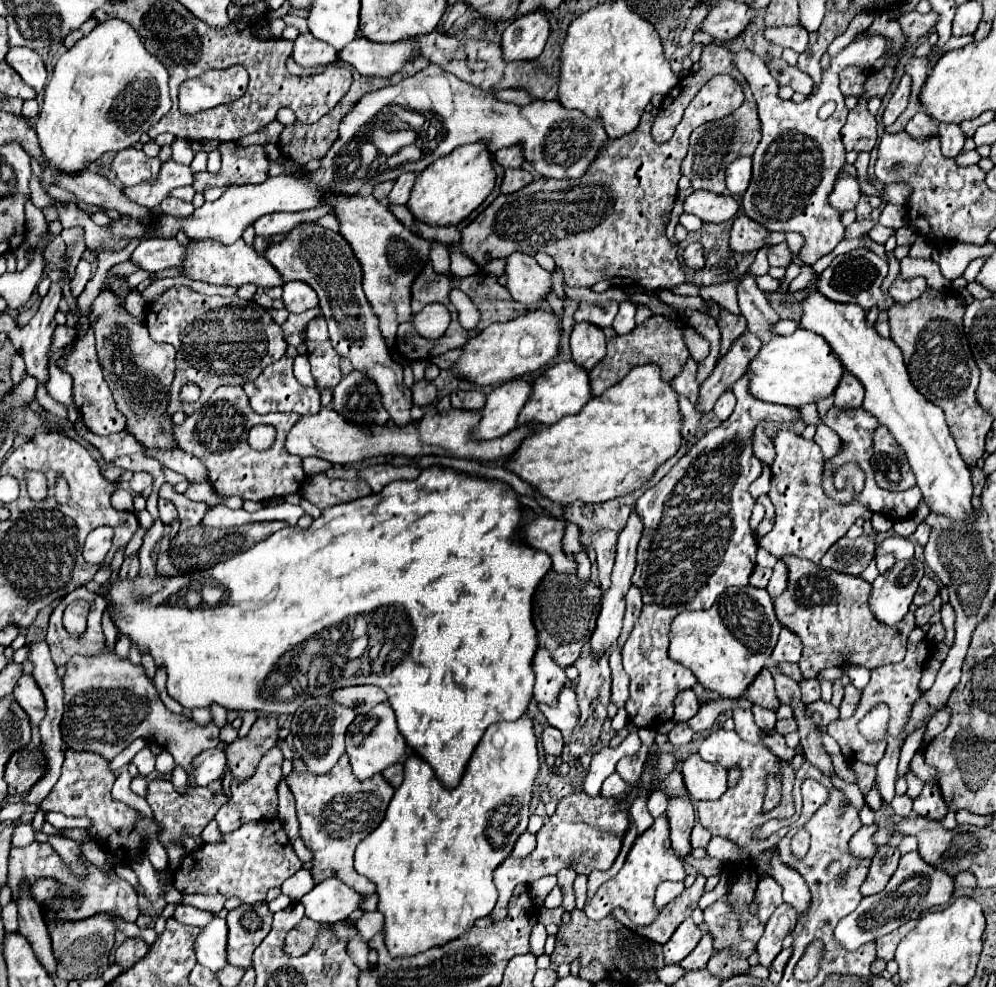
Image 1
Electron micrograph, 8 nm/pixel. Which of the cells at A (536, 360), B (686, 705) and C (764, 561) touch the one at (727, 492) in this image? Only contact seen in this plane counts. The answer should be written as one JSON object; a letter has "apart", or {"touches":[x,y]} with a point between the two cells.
{"A":"apart","B":{"touches":[675,697]},"C":{"touches":[755,555]}}

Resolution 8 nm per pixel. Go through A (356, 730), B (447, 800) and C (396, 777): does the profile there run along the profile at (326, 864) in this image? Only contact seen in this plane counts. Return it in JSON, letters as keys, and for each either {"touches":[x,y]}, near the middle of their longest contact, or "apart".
{"A":{"touches":[354,773]},"B":{"touches":[364,838]},"C":{"touches":[387,782]}}

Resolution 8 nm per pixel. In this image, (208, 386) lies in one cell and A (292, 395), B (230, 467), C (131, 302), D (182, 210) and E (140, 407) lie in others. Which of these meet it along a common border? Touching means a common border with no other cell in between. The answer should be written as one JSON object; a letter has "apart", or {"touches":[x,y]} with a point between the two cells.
{"A":{"touches":[267,366]},"B":{"touches":[212,394]},"C":{"touches":[146,313]},"D":"apart","E":{"touches":[175,363]}}

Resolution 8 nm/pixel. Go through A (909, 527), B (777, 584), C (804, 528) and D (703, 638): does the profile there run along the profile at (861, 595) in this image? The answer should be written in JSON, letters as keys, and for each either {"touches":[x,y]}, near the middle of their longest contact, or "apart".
{"A":"apart","B":{"touches":[787,580]},"C":{"touches":[801,557]},"D":{"touches":[775,614]}}

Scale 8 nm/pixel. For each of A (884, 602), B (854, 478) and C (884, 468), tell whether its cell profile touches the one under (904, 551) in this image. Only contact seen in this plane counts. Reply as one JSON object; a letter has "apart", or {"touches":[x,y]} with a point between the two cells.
{"A":{"touches":[905,558]},"B":"apart","C":"apart"}

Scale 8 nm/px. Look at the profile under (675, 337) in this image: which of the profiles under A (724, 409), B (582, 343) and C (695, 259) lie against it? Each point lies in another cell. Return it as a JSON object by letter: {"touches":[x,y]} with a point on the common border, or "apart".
{"A":"apart","B":{"touches":[602,359]},"C":"apart"}

